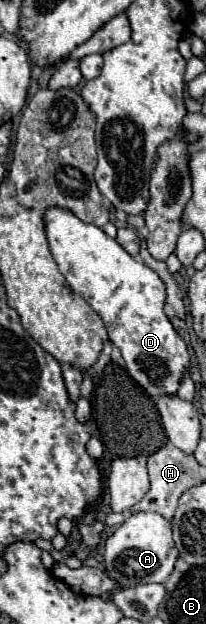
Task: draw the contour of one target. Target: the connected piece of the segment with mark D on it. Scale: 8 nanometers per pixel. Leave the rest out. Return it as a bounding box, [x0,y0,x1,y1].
[44,207,190,395]

